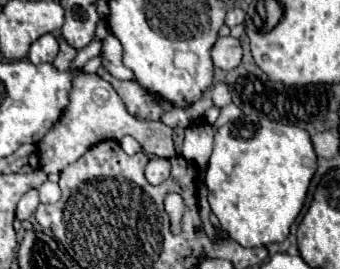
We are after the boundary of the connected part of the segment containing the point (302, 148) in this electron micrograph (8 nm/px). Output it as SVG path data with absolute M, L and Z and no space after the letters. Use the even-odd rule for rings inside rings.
M243 116L227 122L215 134L205 186L211 212L241 246L267 246L289 236L289 226L303 208L317 156L307 130L267 118Z

